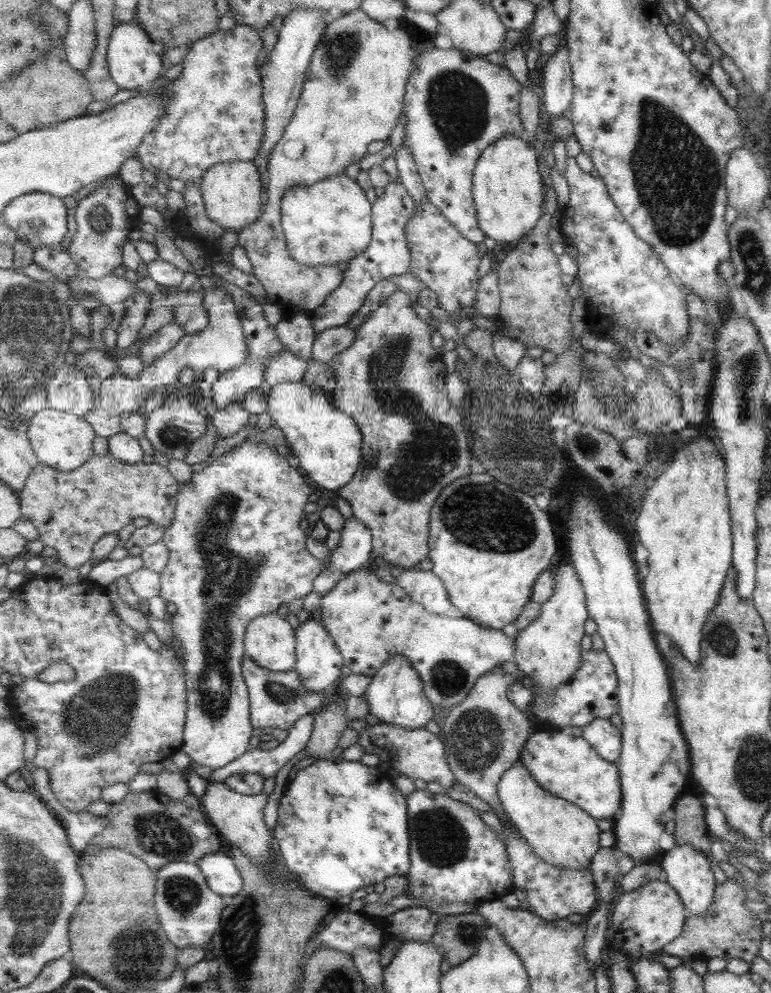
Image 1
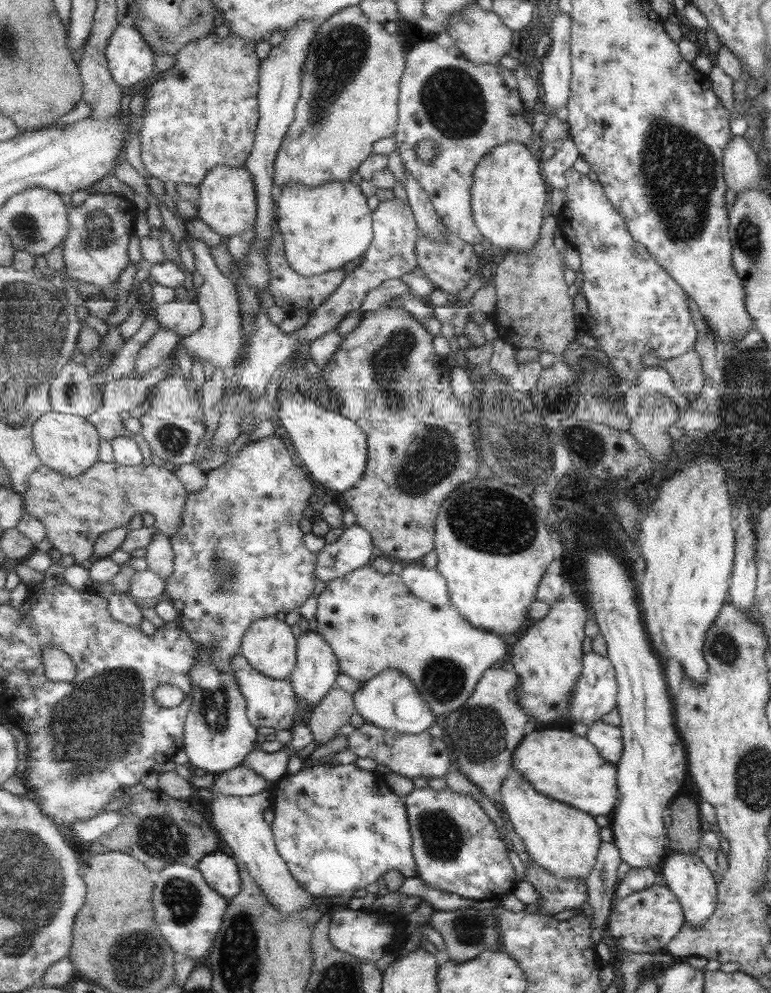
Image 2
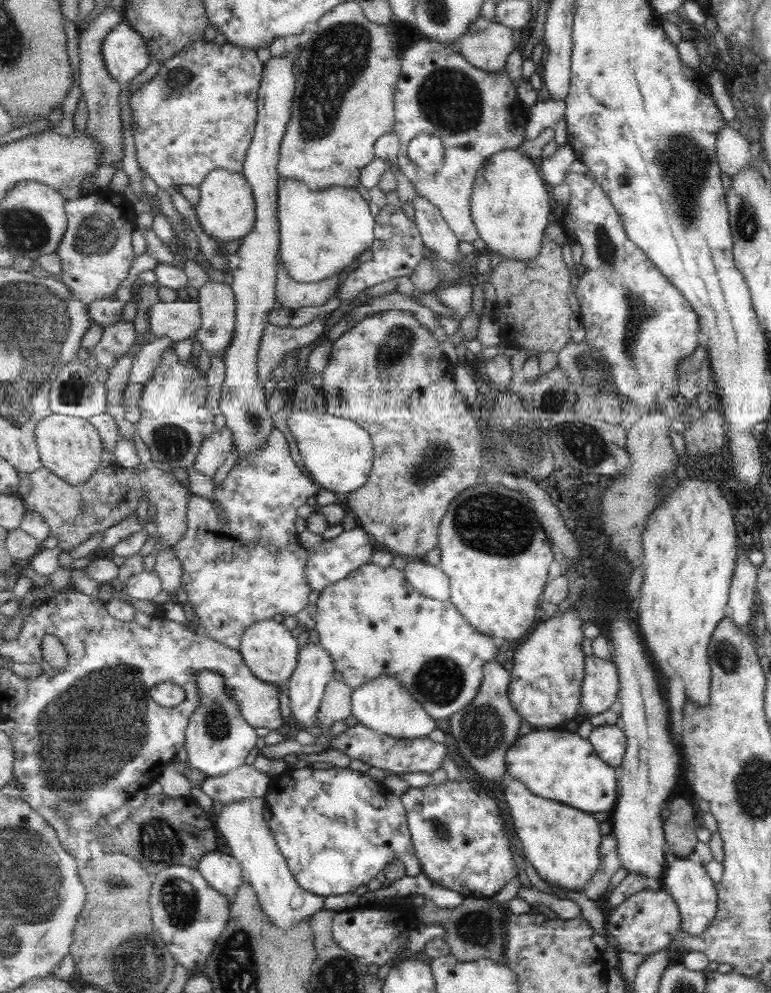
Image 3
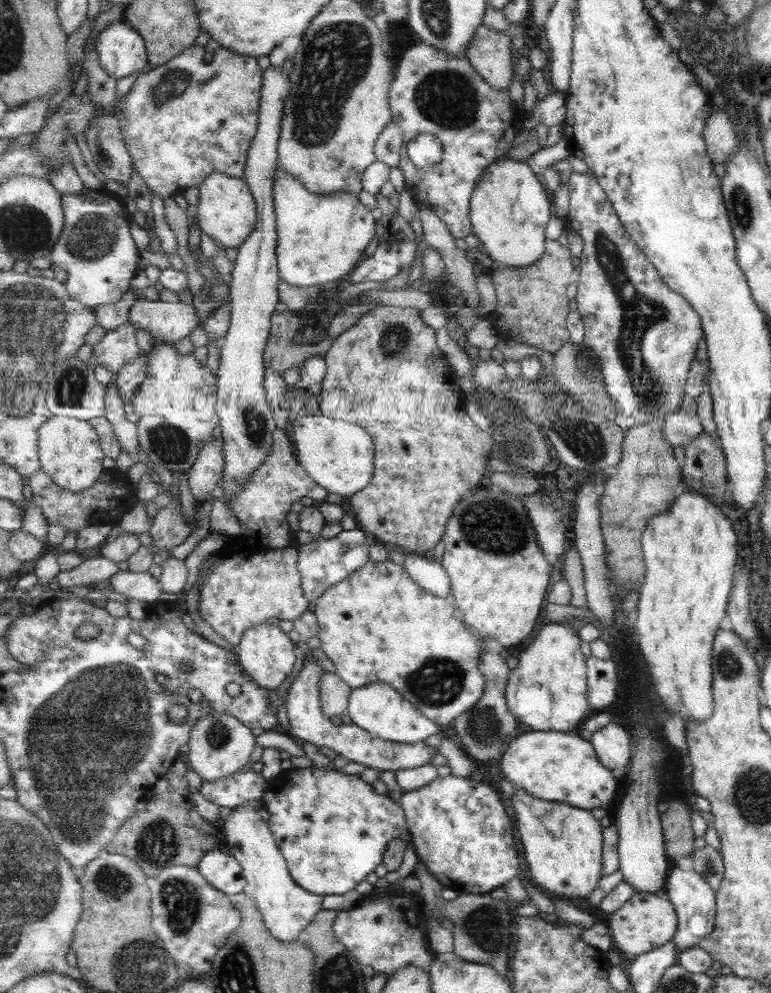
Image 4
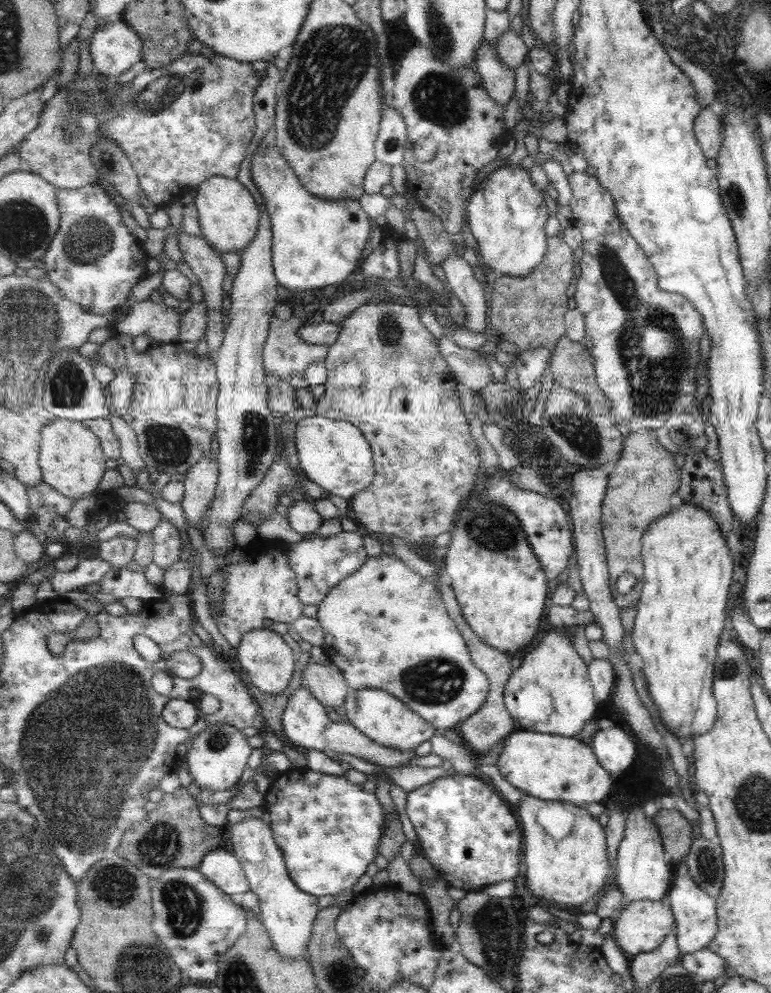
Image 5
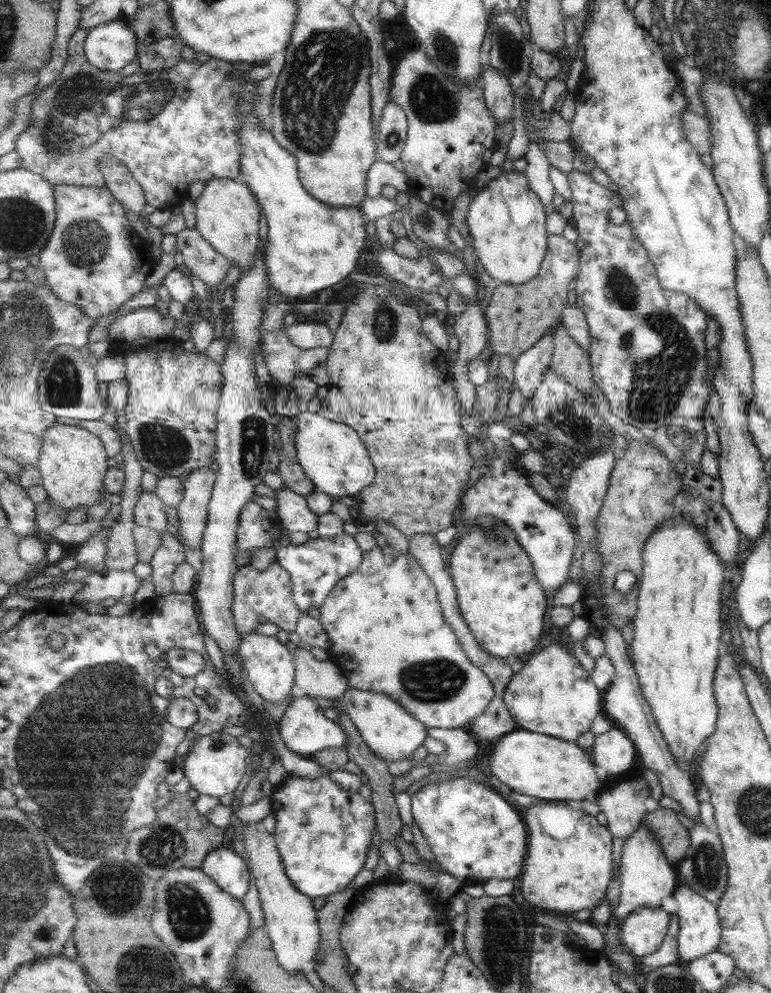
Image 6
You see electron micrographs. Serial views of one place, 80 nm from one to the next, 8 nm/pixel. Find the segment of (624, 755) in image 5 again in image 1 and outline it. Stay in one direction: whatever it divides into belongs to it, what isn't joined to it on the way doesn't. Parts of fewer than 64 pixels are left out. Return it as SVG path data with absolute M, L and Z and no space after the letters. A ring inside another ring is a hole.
M608 717L596 718L591 724L584 726L582 736L605 760L616 763L622 755L622 732Z

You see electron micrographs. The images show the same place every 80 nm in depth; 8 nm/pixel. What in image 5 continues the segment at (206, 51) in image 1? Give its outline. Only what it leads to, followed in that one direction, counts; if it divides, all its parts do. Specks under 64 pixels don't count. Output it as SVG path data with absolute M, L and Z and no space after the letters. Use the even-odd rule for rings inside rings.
M187 52L185 56L173 60L165 68L147 69L137 75L132 81L123 85L117 83L115 79L110 79L109 84L105 85L102 78L104 78L104 75L95 71L92 71L86 77L81 77L77 72L74 79L69 81L66 87L59 89L54 94L54 97L46 102L41 113L39 128L25 136L20 142L20 148L17 152L22 162L25 163L24 166L27 170L41 175L45 180L54 184L57 189L78 189L85 187L87 184L99 184L98 180L101 176L96 172L96 168L93 166L91 160L92 146L98 144L98 140L100 140L102 136L108 136L108 138L114 140L114 142L116 142L131 159L134 169L138 174L140 188L145 192L148 200L151 200L155 204L154 207L164 208L169 204L170 200L176 200L183 192L192 187L200 186L201 183L205 183L206 180L210 179L212 176L227 176L232 179L239 176L241 164L243 164L245 158L247 158L249 144L251 144L251 140L253 140L253 136L255 136L255 130L257 130L253 104L255 104L255 94L257 94L255 90L257 90L257 86L261 84L261 78L257 76L257 70L251 66L250 62L243 62L229 56L221 56L217 54L213 57L205 58L205 56L200 54L191 55Z

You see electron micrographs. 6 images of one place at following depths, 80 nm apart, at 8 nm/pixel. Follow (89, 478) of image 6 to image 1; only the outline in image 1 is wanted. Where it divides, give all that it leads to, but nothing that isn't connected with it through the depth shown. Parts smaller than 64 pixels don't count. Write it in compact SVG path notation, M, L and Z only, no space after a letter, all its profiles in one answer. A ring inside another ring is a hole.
M51 408L37 412L30 422L28 437L33 445L38 460L61 472L77 471L94 455L95 429L87 419L75 413Z

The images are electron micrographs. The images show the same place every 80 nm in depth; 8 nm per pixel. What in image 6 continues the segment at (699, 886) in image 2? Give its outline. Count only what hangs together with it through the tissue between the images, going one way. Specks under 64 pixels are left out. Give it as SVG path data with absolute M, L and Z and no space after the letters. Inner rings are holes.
M680 880L677 891L673 894L674 900L678 904L675 913L679 916L680 935L678 946L680 951L680 959L683 965L695 961L699 957L703 957L709 952L714 952L719 946L721 939L721 920L717 913L717 906L711 904L707 897L701 896L695 889L689 887L689 883Z

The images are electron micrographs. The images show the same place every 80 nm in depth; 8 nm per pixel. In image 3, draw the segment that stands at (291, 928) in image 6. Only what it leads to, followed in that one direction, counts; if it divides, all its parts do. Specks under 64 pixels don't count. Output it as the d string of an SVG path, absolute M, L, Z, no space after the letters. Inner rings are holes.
M265 796L246 798L245 800L238 800L237 802L223 805L219 815L215 816L215 826L219 828L219 832L223 834L231 850L230 854L233 855L242 866L246 882L253 886L254 890L258 893L258 900L261 901L262 907L265 908L266 915L269 916L270 920L274 921L274 924L277 924L279 928L292 928L308 917L312 917L317 911L321 911L325 897L316 895L314 892L309 892L295 880L295 876L291 873L286 856L279 850L278 842L275 839L274 833L271 831L270 822L267 822L265 816L263 816L263 810L268 807Z

